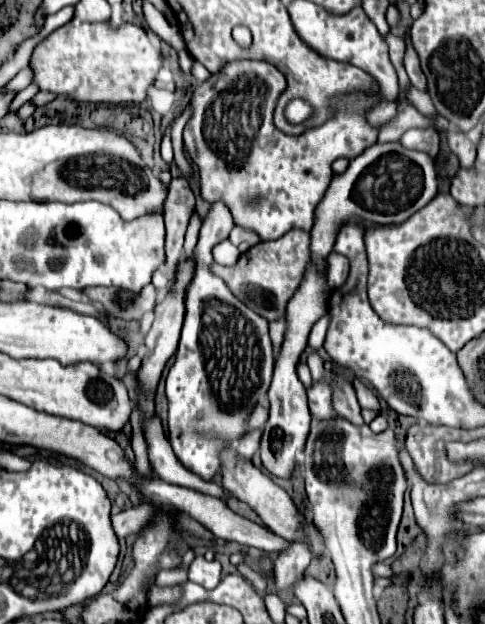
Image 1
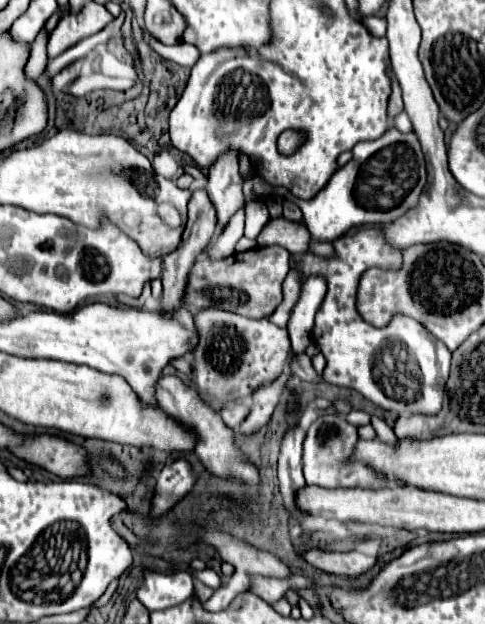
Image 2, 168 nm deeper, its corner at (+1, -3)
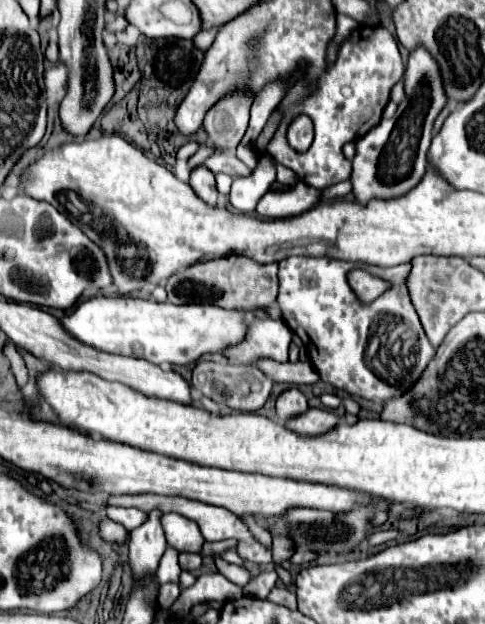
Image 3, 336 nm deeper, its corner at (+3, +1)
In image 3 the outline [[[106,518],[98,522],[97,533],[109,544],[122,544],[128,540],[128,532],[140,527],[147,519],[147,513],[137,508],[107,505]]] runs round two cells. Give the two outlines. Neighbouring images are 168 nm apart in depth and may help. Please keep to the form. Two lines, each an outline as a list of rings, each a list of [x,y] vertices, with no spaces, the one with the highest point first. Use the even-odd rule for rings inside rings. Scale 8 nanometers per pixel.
[[[107,505],[105,511],[107,512],[106,518],[120,523],[128,531],[140,527],[146,521],[148,515],[145,511],[141,511],[141,509],[115,505]]]
[[[102,518],[98,522],[97,533],[101,534],[104,541],[108,541],[109,544],[122,544],[128,540],[128,530],[120,523],[111,521],[109,518]]]

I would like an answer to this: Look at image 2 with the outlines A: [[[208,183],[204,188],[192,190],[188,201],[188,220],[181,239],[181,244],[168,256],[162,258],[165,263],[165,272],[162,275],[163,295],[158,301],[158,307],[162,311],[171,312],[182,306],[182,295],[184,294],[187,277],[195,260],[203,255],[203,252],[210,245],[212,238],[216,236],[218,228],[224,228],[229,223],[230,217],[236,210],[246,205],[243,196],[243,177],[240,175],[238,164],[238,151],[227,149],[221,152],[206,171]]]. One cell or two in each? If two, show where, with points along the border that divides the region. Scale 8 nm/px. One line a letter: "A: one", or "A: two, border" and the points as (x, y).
A: two, border (204, 188), (215, 209), (218, 227)

